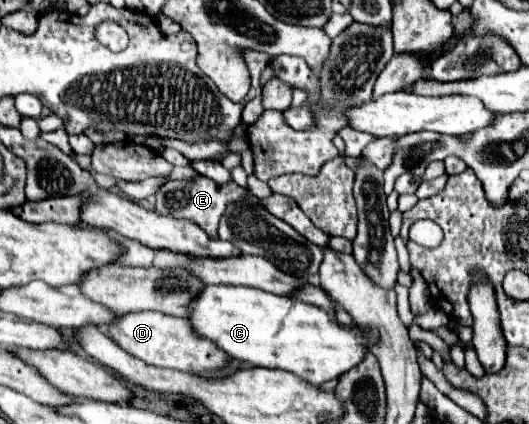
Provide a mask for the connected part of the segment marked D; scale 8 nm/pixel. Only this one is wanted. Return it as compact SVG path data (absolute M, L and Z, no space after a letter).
M146 310L146 312L122 314L114 322L106 324L104 328L106 328L108 336L116 344L120 344L120 348L124 348L128 354L132 354L152 366L202 374L204 370L222 368L228 360L228 356L224 356L224 352L220 352L220 348L216 348L214 344L208 344L208 340L200 340L200 336L196 336L192 332L192 328L188 328L186 318L176 318L176 316L162 314L162 312Z

